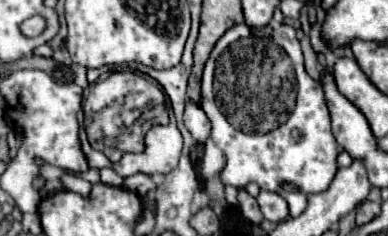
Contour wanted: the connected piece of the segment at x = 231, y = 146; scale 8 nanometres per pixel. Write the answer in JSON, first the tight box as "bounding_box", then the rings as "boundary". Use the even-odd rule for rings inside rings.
{"bounding_box":[202,24,338,216],"boundary":[[[238,24],[230,28],[214,46],[206,66],[204,66],[204,76],[202,76],[202,110],[206,112],[211,123],[211,133],[208,140],[214,140],[214,144],[224,152],[226,156],[226,166],[222,170],[222,182],[232,184],[236,188],[244,188],[246,182],[256,182],[262,190],[276,192],[284,196],[284,200],[290,206],[290,216],[300,216],[306,208],[306,200],[310,194],[324,192],[330,186],[330,180],[334,178],[334,172],[338,170],[336,166],[336,156],[338,156],[338,142],[332,136],[330,130],[330,116],[328,108],[324,102],[324,92],[322,84],[314,78],[308,76],[304,70],[304,58],[302,58],[302,48],[296,38],[296,30],[292,28],[292,66],[298,76],[298,94],[296,94],[296,108],[288,116],[288,120],[278,126],[272,132],[266,134],[244,134],[226,120],[226,116],[218,110],[214,102],[214,64],[216,58],[236,40],[242,36],[250,36],[254,30],[250,30],[246,24]],[[284,184],[296,186],[296,192],[284,190]]]}

